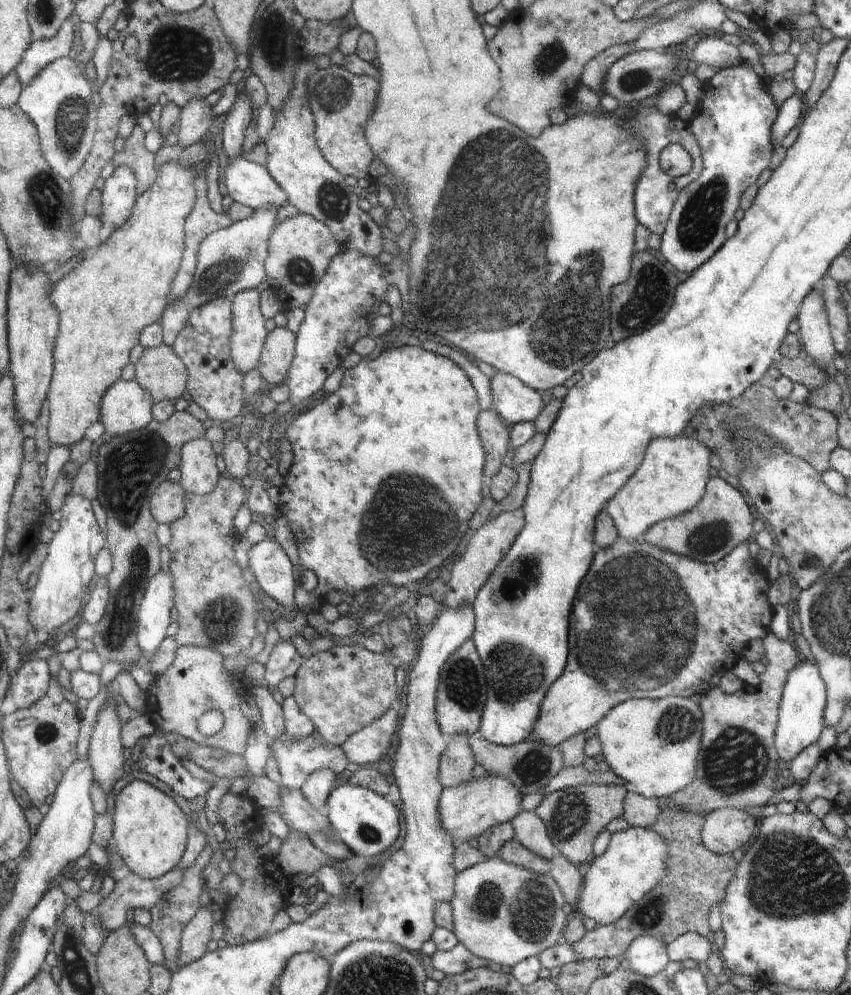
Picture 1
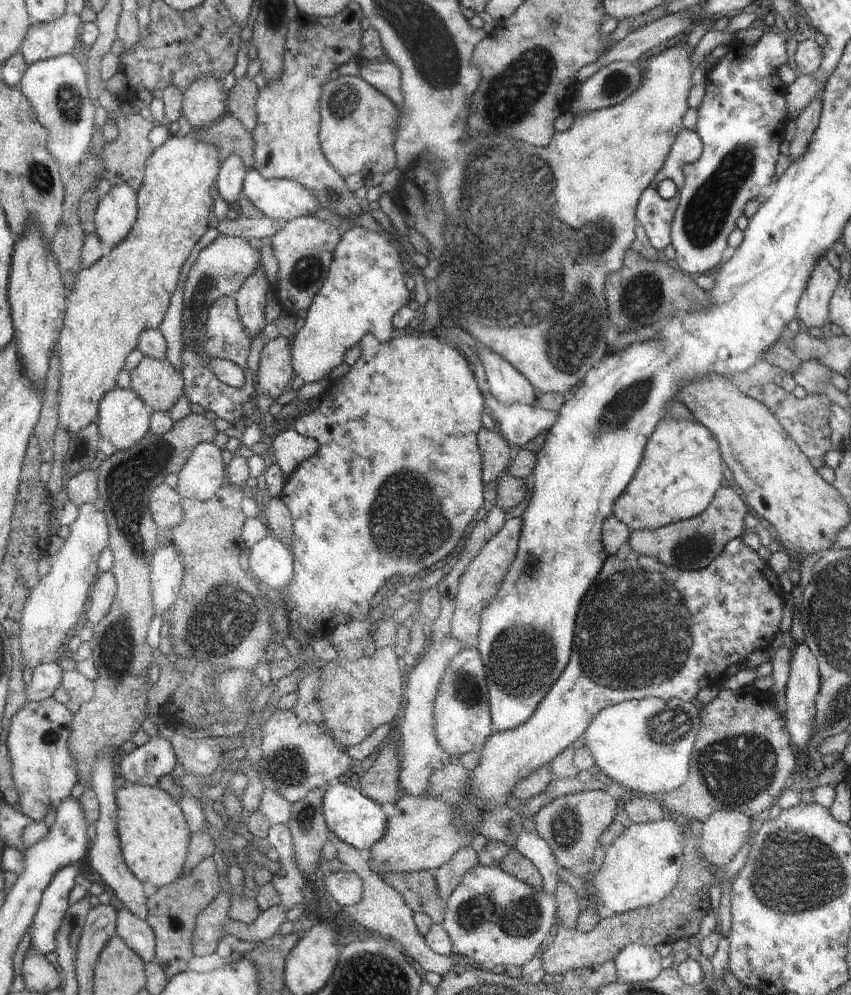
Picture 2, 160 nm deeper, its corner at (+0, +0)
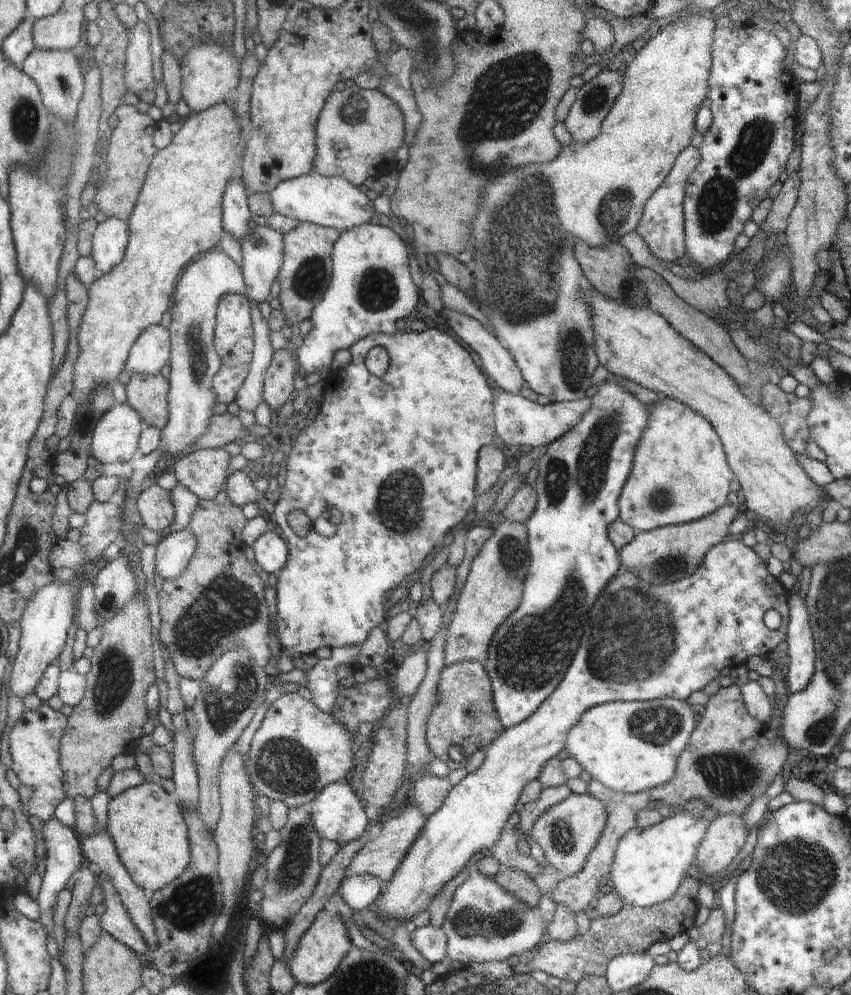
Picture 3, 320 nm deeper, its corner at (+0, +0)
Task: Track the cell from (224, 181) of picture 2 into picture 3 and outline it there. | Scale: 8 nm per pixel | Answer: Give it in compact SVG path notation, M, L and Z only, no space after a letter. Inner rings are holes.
M240 176L234 182L229 183L225 189L223 207L224 230L228 234L232 234L241 243L249 231L252 214L248 209L247 192Z

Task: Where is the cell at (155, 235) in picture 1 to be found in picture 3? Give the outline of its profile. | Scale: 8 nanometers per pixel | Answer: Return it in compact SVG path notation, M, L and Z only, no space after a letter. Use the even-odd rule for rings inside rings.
M222 101L206 110L197 112L197 114L190 113L188 120L181 124L178 133L173 135L172 142L166 146L166 148L159 149L158 155L155 156L155 161L152 163L151 172L147 176L147 182L142 188L142 193L138 196L140 206L135 208L136 214L132 214L129 222L131 241L129 242L127 257L124 259L123 264L118 265L110 274L100 276L100 278L98 278L93 284L93 287L89 290L89 307L83 318L83 323L81 324L79 332L82 352L76 365L76 372L74 372L74 374L76 374L76 377L74 378L75 395L82 403L90 404L90 400L92 400L92 396L96 394L98 388L108 385L112 386L118 382L118 378L122 376L122 372L127 370L127 364L132 349L138 342L140 336L144 334L145 330L148 330L149 326L161 324L164 312L166 312L168 306L170 306L170 298L172 298L172 294L175 294L174 288L176 288L176 282L178 282L178 278L180 278L180 272L182 272L182 268L186 266L186 260L190 262L196 254L202 255L202 252L206 252L206 250L218 248L218 242L220 242L220 238L222 238L222 232L225 231L224 228L222 228L223 194L225 193L225 189L229 186L232 176L234 176L232 172L234 172L236 166L238 166L238 154L240 154L238 150L240 150L240 146L242 146L242 132L240 132L240 122L238 122L237 114L230 103Z

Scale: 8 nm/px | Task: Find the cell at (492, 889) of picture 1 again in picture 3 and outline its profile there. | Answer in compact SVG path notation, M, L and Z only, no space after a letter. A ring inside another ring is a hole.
M476 863L465 867L468 879L456 891L442 929L447 939L447 956L464 965L472 963L508 961L510 956L520 956L526 950L538 948L544 932L544 916L538 908L532 908L516 898L510 890L504 890L493 877L476 870Z

